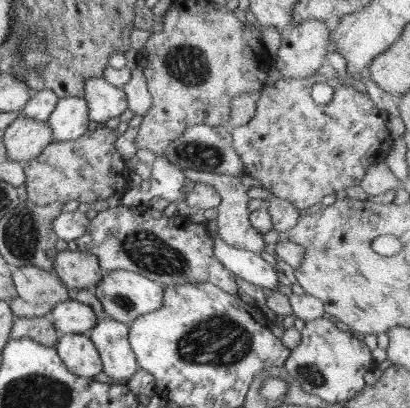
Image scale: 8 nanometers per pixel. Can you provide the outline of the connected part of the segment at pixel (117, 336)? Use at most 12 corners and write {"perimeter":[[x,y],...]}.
{"perimeter":[[102,318],[88,333],[103,372],[127,383],[139,368],[128,325]]}

